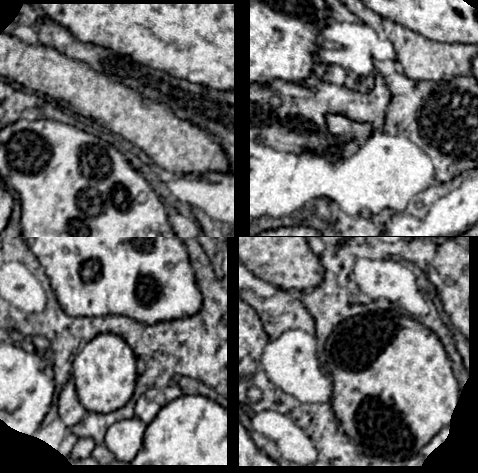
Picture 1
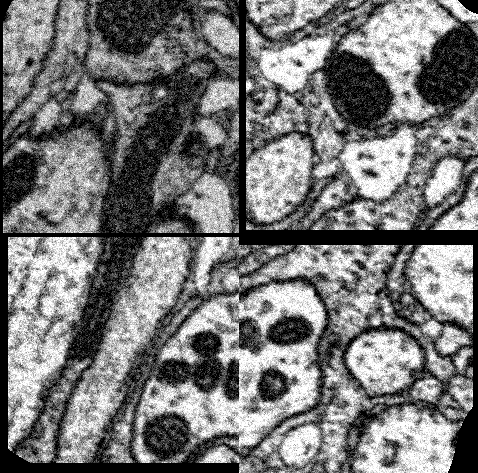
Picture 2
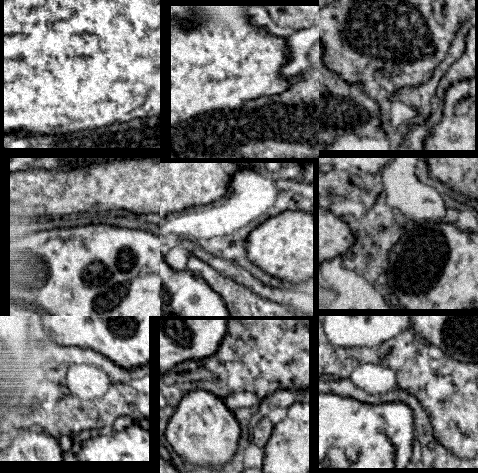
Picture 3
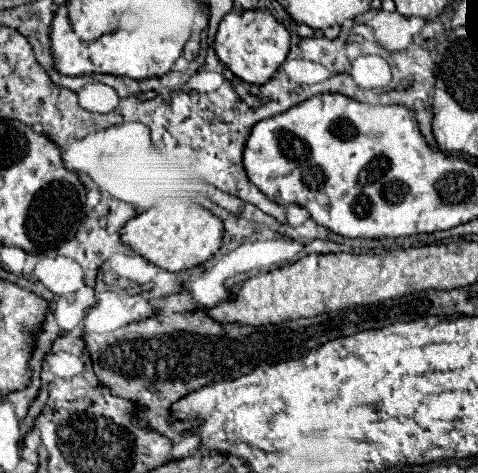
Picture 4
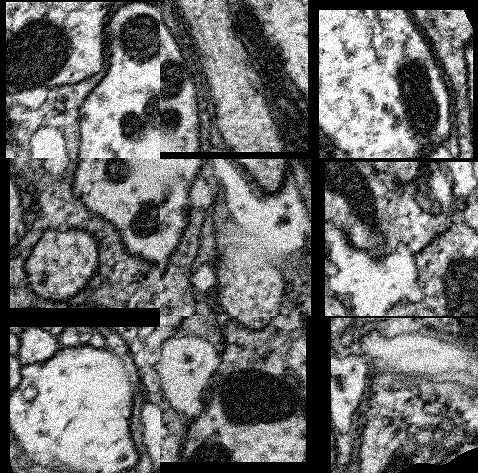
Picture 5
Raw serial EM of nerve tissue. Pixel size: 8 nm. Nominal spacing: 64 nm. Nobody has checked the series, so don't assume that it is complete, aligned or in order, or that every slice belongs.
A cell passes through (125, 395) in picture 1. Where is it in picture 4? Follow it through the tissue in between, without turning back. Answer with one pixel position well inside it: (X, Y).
(251, 43)

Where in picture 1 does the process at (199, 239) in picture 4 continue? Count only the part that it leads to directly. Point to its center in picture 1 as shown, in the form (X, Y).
(277, 253)

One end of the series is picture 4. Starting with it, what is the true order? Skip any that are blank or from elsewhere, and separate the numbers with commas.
4, 3, 2, 5, 1

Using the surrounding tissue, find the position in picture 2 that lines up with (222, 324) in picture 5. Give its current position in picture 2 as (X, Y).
(322, 166)

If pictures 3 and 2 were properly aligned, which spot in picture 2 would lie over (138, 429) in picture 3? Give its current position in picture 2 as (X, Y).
(367, 424)

